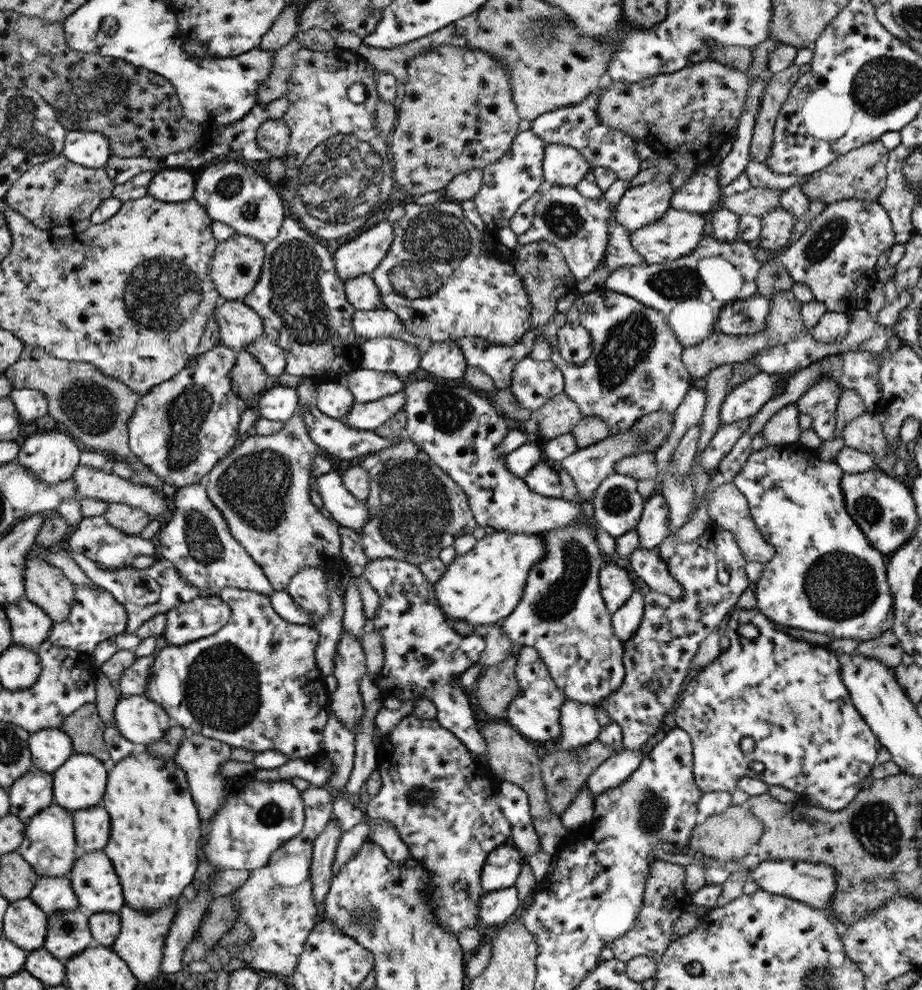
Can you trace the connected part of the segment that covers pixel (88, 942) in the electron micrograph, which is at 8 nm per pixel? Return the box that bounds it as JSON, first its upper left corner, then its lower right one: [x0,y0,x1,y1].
[45,910,94,962]

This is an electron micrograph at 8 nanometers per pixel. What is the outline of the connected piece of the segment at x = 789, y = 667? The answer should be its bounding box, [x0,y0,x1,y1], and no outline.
[674,606,881,812]

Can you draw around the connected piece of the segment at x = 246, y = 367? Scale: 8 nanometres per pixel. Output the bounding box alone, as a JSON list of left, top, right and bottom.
[233,350,268,399]

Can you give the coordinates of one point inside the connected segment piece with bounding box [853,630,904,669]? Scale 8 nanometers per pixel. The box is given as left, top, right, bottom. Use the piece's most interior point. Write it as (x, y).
(886, 649)

